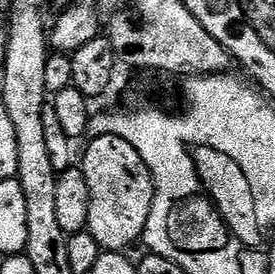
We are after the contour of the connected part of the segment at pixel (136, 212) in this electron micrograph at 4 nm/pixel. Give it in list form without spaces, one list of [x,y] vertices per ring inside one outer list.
[[[96,134],[94,138],[87,152],[81,155],[81,170],[85,173],[85,181],[89,181],[87,230],[104,252],[123,253],[128,250],[126,247],[142,240],[153,209],[155,183],[145,161],[141,161],[141,153],[137,153],[129,141],[116,135]]]

